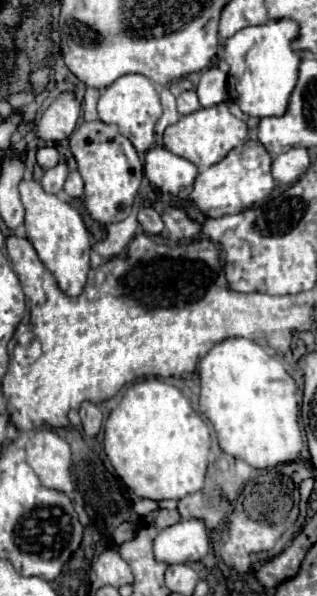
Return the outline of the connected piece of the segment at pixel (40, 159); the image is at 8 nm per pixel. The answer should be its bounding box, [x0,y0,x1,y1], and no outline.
[36,147,60,171]

